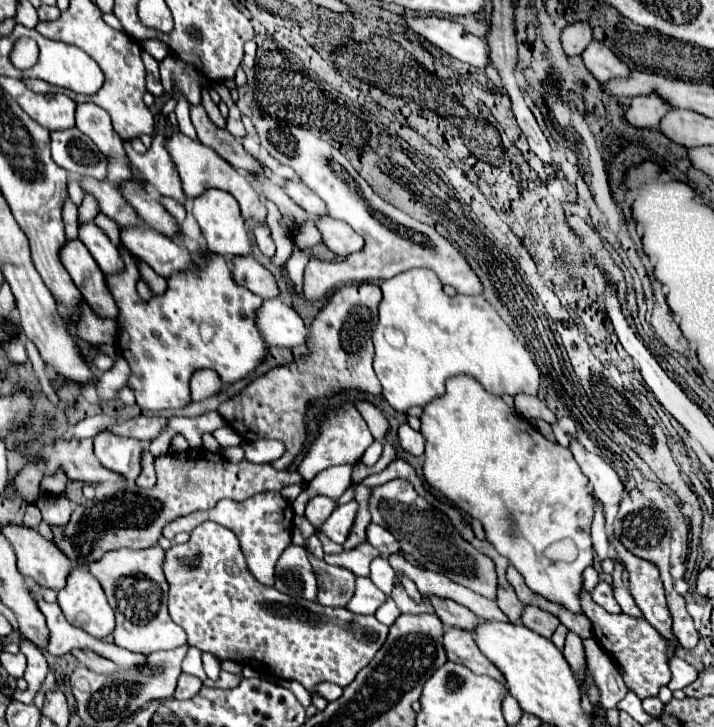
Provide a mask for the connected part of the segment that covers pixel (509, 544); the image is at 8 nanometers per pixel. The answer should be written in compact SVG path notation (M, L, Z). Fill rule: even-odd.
M470 376L450 378L446 382L444 396L428 402L420 420L420 432L426 438L426 460L422 466L426 482L432 488L440 490L468 516L482 522L486 530L486 540L492 542L496 550L510 560L510 564L524 576L530 590L542 594L552 602L564 604L572 612L582 612L578 600L582 570L590 566L594 558L594 548L590 540L592 498L586 490L588 478L582 474L572 452L560 444L546 440L526 418L522 418L514 408L506 406L502 398L488 394ZM564 538L570 538L576 544L576 560L550 560L544 554L546 548Z

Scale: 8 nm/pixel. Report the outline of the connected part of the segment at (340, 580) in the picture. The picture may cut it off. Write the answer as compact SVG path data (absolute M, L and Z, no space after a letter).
M310 556L316 580L318 580L318 602L322 606L346 606L354 594L354 574L346 568L328 566L324 560Z

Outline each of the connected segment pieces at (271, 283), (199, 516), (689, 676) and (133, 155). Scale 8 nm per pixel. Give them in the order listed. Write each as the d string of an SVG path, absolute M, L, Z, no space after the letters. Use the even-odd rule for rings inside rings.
M250 254L242 258L234 258L234 270L232 270L234 282L240 286L246 286L250 292L262 296L262 298L276 298L278 286L274 276L260 266Z
M266 492L266 494L256 494L254 498L248 498L246 502L222 500L212 510L200 510L200 512L188 514L184 518L178 518L178 520L170 522L164 528L164 536L168 540L172 540L178 532L194 530L202 520L214 520L214 522L230 528L238 536L240 548L242 548L242 552L246 556L248 568L254 574L254 578L258 582L262 582L264 586L274 586L274 566L276 566L280 554L292 542L293 517L294 512L290 502L284 500L280 496L280 492Z
M674 654L670 656L670 672L672 672L672 680L667 686L672 688L673 692L676 688L684 688L684 686L692 684L698 676L698 672L688 662L684 662L682 658L678 658Z
M160 118L160 132L154 136L154 144L146 154L134 152L130 142L124 142L126 156L130 162L142 172L142 176L160 192L174 200L178 200L182 206L188 204L186 194L182 194L182 182L178 182L178 172L174 170L174 164L170 162L170 154L166 154L166 120Z

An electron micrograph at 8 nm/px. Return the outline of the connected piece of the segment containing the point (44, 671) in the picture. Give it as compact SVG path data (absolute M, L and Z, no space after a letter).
M35 646L35 664L34 661L28 660L26 673L23 676L28 683L27 691L24 691L21 695L12 695L12 697L25 704L32 703L49 671L49 665L45 657Z

